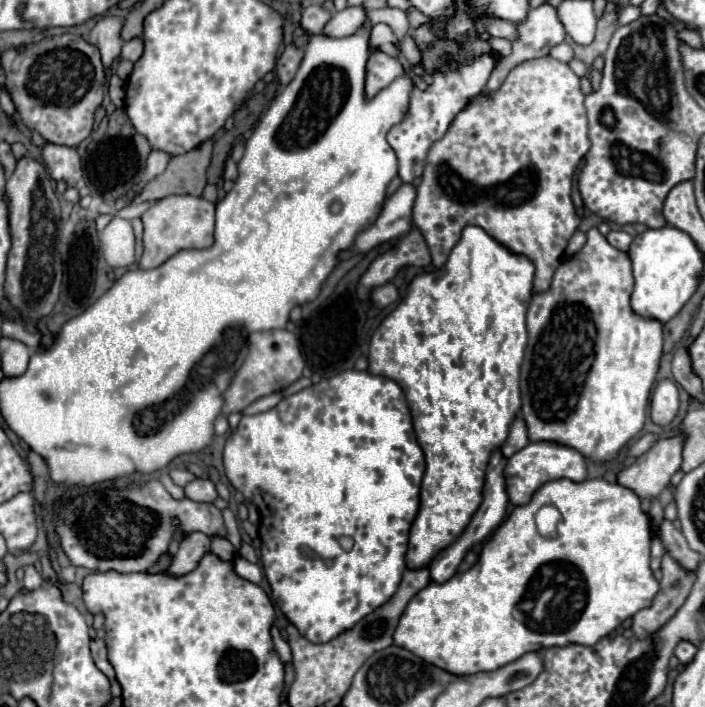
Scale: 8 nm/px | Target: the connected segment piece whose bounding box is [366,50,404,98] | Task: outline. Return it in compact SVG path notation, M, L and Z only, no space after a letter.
M374 50L372 58L368 60L368 82L366 82L366 94L372 98L376 92L380 92L384 86L388 86L396 76L400 76L404 68L384 52Z

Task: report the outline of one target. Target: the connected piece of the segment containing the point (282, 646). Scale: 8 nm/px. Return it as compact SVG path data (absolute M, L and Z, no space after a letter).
M272 626L272 640L274 640L274 648L276 648L280 660L282 660L282 662L290 662L290 658L292 658L290 646L282 640L282 636L280 636L280 632L278 632L276 626Z

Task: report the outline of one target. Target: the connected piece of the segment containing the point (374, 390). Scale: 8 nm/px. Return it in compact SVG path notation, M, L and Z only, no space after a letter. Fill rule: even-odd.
M344 370L330 378L320 380L318 384L312 384L292 396L282 398L272 410L254 414L254 416L242 416L236 432L226 440L224 446L224 470L230 480L230 484L244 494L246 500L250 500L258 512L260 512L260 560L265 577L272 588L272 598L278 604L278 608L288 616L288 620L304 634L310 642L328 642L336 634L352 628L360 618L374 612L378 606L388 602L394 592L398 590L398 584L402 580L402 574L406 570L404 554L408 550L408 532L412 526L412 520L418 512L418 494L420 494L420 482L424 476L424 456L416 442L416 434L412 428L410 410L404 398L402 388L384 376L374 376L368 372L358 370ZM342 538L352 540L352 548L342 548Z

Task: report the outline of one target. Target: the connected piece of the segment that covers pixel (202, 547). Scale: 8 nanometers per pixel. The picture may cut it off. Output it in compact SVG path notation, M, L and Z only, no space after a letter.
M190 534L180 544L180 550L178 550L176 558L172 560L166 574L174 576L174 578L190 574L208 552L210 552L210 538L206 534Z

